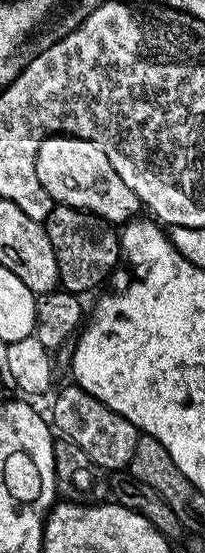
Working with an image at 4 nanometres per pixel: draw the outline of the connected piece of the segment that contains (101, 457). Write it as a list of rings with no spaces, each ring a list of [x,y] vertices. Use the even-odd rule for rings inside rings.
[[[69,382],[69,385],[54,398],[51,424],[62,437],[83,446],[84,452],[91,457],[91,462],[110,473],[117,474],[128,469],[131,454],[135,454],[139,435],[137,427],[127,422],[123,414],[115,414],[111,406],[103,406],[99,398],[91,398],[91,394],[87,394],[87,390],[83,390],[75,382]]]

